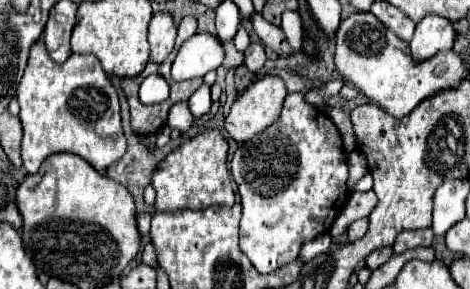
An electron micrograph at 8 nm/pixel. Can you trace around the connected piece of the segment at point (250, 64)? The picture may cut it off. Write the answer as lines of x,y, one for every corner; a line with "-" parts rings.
251,43
249,49
245,51
245,67
253,73
257,73
263,65
265,65
265,51
263,51
263,45
259,43

